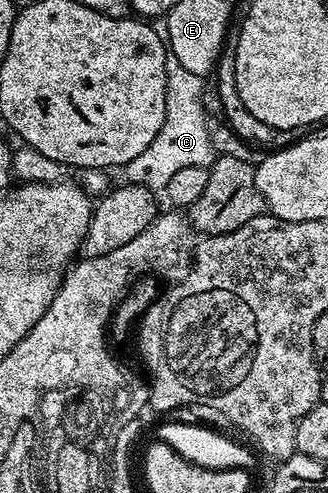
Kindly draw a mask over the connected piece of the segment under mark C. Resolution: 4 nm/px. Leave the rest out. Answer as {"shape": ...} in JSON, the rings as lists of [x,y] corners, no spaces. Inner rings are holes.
{"shape":[[[168,54],[165,61],[165,73],[167,74],[167,92],[165,93],[165,121],[161,125],[161,133],[138,157],[133,157],[121,168],[122,178],[128,183],[136,183],[147,187],[156,193],[162,192],[169,185],[169,180],[180,169],[186,169],[193,165],[201,165],[210,168],[217,156],[213,149],[213,141],[209,141],[209,125],[207,117],[208,108],[203,108],[203,83],[204,76],[197,73],[189,73],[177,57]]]}

